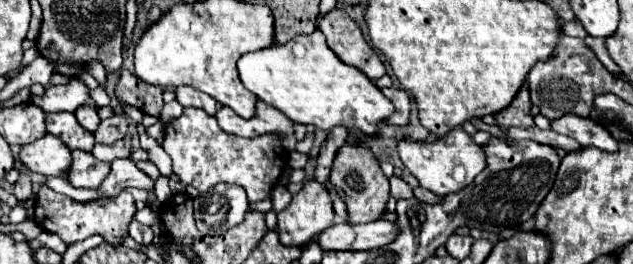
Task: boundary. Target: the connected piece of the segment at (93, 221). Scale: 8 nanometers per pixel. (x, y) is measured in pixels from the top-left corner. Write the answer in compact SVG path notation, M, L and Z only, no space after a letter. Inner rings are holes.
M41 187L35 201L35 223L41 229L59 235L67 245L83 241L91 235L101 235L105 243L119 247L129 235L129 223L135 219L135 211L137 209L129 191L113 197L113 201L97 201L97 205L77 205L77 201L69 201L69 197L55 193L49 187Z

